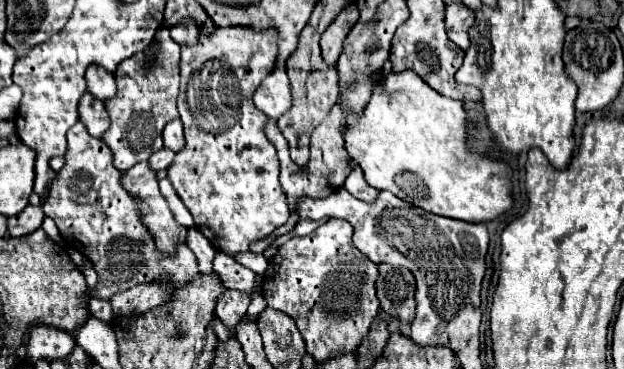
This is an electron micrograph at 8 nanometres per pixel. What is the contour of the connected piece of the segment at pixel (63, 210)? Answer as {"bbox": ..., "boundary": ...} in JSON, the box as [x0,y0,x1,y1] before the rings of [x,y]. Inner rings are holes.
{"bbox":[43,120,199,302],"boundary":[[[81,120],[67,132],[67,142],[65,166],[49,186],[49,194],[43,200],[43,212],[55,220],[63,240],[95,266],[99,276],[95,296],[109,300],[117,292],[163,278],[161,288],[165,288],[167,302],[171,302],[177,288],[185,288],[199,272],[191,248],[177,244],[173,254],[157,248],[153,234],[141,224],[137,196],[129,196],[129,192],[121,188],[121,172],[113,164],[113,152],[109,152],[103,140],[93,138]]]}

